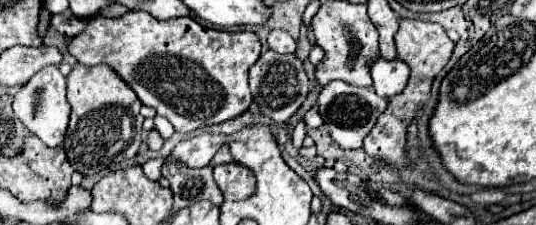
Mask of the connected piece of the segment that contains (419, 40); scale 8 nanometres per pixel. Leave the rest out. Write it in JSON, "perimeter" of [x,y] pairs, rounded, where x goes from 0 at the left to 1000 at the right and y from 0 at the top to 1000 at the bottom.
{"perimeter":[[[748,84],[744,93],[744,138],[737,147],[737,200],[741,200],[741,253],[756,271],[767,298],[763,360],[756,396],[726,440],[726,476],[711,502],[703,529],[700,564],[677,627],[677,662],[685,689],[715,707],[726,733],[737,742],[756,742],[756,600],[759,600],[759,556],[774,520],[774,493],[789,476],[789,458],[800,440],[800,396],[812,351],[812,333],[834,289],[849,191],[834,164],[830,129],[819,102],[804,93],[785,93],[785,84]]]}

